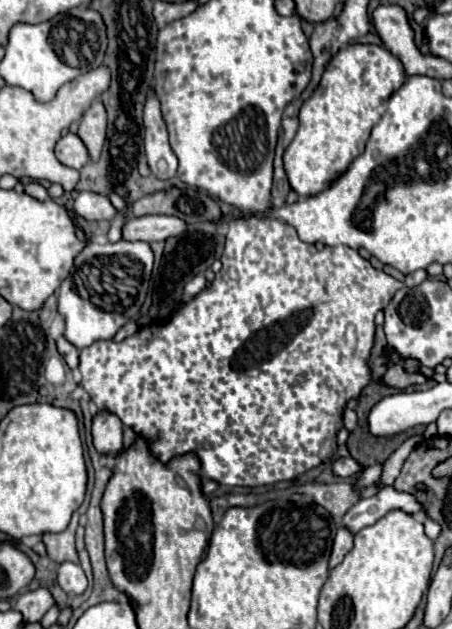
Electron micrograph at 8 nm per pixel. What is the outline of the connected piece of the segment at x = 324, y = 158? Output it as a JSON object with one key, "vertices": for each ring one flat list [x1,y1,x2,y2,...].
{"vertices":[[349,45,331,59,319,87,301,105,299,129,283,155,289,183,297,195,317,195,347,171,351,161,363,153,373,125,387,111,387,99,403,81,401,61,379,45]]}

